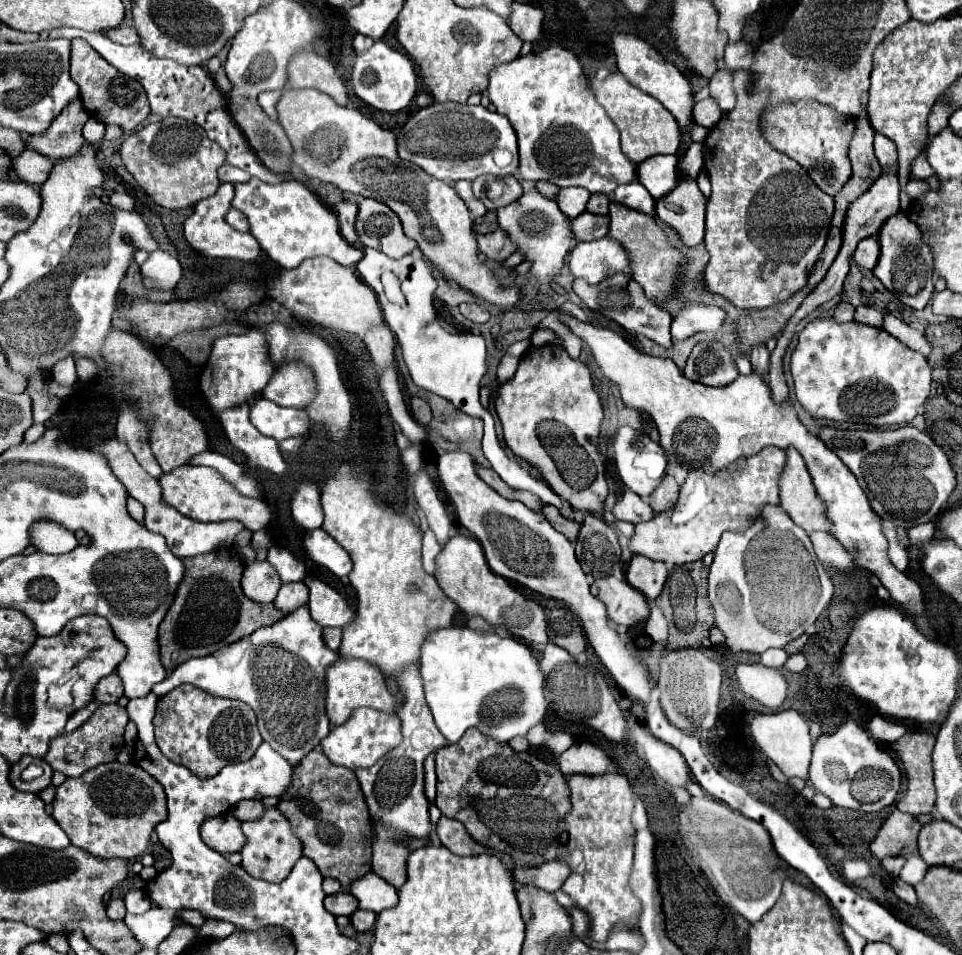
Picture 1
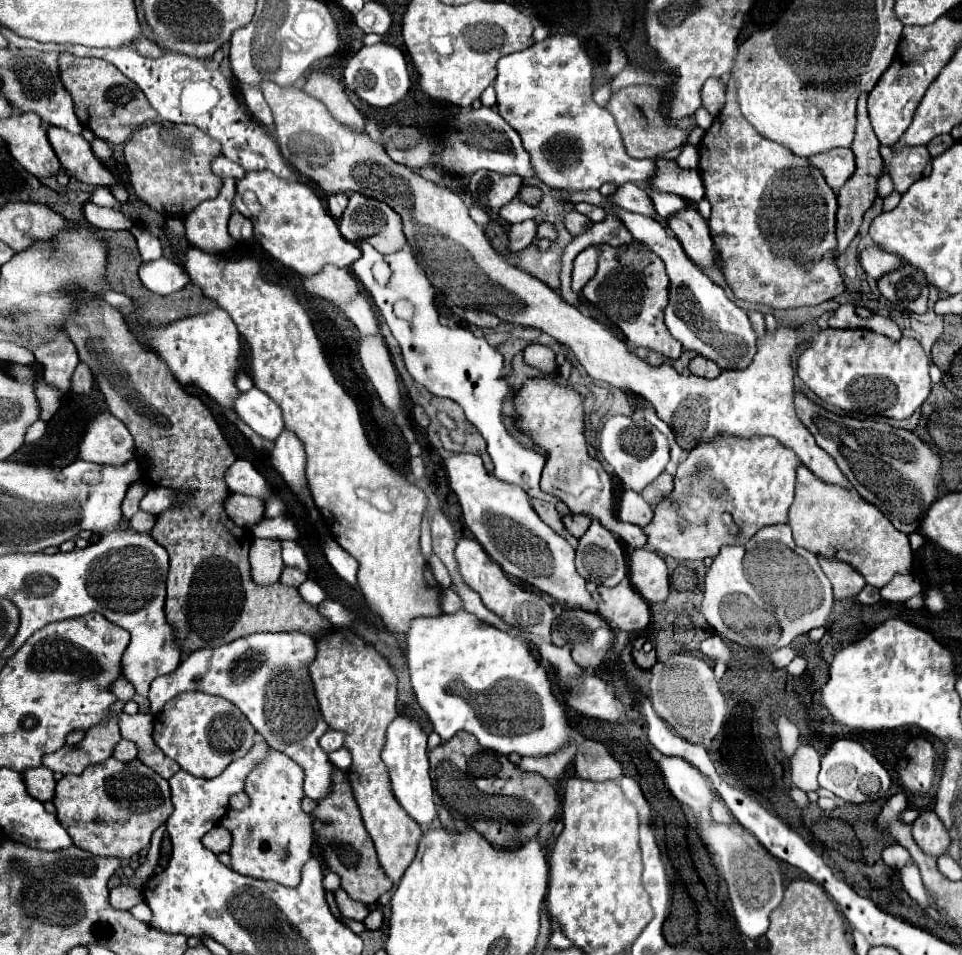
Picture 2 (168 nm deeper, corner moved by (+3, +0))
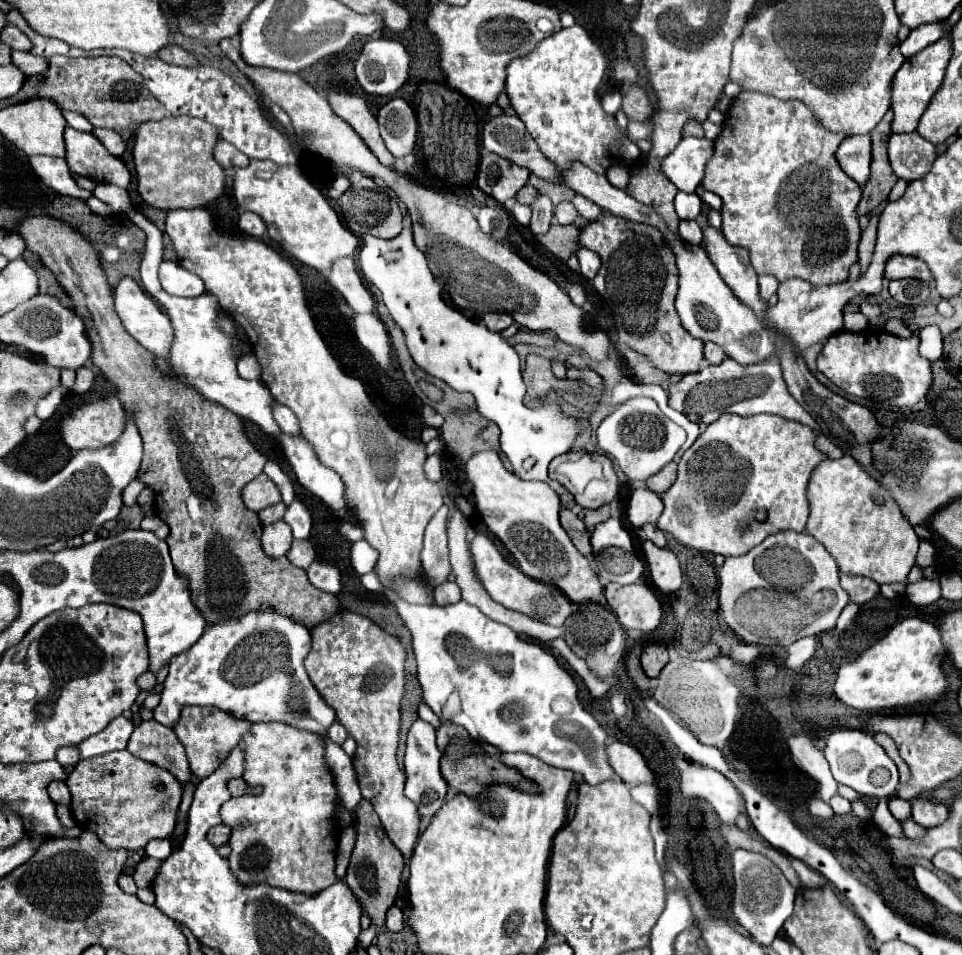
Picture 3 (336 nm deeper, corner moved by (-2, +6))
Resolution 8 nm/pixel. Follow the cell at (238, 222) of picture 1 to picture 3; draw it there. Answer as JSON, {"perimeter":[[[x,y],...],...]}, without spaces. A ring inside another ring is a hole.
{"perimeter":[[[244,211],[244,213],[240,215],[238,227],[240,227],[244,233],[252,235],[252,237],[260,237],[260,235],[266,231],[264,221],[262,221],[256,213],[250,213],[250,211]]]}

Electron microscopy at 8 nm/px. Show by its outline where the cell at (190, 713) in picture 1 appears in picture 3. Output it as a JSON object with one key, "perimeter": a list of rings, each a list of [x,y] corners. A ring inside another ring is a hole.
{"perimeter":[[[184,705],[180,711],[180,719],[178,725],[174,725],[174,733],[178,737],[178,741],[184,745],[188,761],[190,761],[190,769],[198,779],[204,779],[208,775],[212,775],[222,757],[228,755],[234,747],[240,745],[242,741],[242,733],[250,731],[250,721],[242,721],[238,717],[234,717],[232,713],[226,713],[222,709],[214,709],[210,705],[202,707],[202,705]]]}

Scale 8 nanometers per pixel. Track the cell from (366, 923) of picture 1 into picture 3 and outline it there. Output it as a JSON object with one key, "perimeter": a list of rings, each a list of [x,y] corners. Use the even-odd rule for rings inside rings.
{"perimeter":[[[392,905],[388,911],[386,911],[386,929],[388,931],[400,931],[404,927],[404,917],[402,917],[402,911]]]}

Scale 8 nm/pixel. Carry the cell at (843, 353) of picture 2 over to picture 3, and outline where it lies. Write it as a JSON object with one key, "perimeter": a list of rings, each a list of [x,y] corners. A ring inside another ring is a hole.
{"perimeter":[[[864,329],[858,333],[838,331],[820,351],[816,365],[836,387],[854,397],[866,397],[894,407],[914,407],[926,397],[932,385],[930,361],[920,355],[920,337],[896,337],[882,329]]]}

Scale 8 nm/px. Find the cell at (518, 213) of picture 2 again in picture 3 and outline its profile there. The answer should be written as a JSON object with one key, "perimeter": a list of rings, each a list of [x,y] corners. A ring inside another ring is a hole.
{"perimeter":[[[516,203],[516,205],[512,207],[512,215],[514,215],[514,219],[516,219],[520,225],[528,225],[532,213],[530,213],[530,207],[528,207],[528,205]]]}

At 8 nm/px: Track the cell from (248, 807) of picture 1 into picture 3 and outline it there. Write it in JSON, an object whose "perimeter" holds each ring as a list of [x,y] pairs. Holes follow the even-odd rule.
{"perimeter":[[[232,779],[228,783],[228,789],[234,797],[240,797],[240,795],[246,795],[246,793],[252,793],[252,787],[244,781],[244,779]]]}

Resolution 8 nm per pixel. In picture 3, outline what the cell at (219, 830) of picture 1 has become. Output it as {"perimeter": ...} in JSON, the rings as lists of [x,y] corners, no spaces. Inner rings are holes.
{"perimeter":[[[216,825],[208,831],[208,841],[214,845],[214,847],[222,847],[226,845],[230,839],[230,827],[226,825]]]}

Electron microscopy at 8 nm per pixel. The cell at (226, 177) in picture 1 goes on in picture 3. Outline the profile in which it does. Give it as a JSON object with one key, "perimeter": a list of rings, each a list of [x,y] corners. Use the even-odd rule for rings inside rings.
{"perimeter":[[[220,139],[216,149],[214,149],[214,159],[224,167],[224,169],[234,169],[234,167],[246,167],[250,163],[250,159],[240,153],[234,145],[230,145],[228,141]]]}

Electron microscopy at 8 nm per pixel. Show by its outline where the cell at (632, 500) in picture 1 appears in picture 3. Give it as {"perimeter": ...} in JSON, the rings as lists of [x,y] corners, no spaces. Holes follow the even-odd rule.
{"perimeter":[[[636,489],[630,497],[626,515],[634,527],[642,527],[646,523],[656,523],[662,515],[662,509],[664,505],[660,495],[652,493],[650,489]]]}

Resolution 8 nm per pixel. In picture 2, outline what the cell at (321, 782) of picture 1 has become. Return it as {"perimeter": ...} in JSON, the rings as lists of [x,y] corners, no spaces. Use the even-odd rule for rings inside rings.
{"perimeter":[[[337,771],[337,779],[333,779],[333,787],[335,787],[333,795],[329,795],[329,799],[323,799],[313,811],[315,833],[323,847],[323,857],[327,861],[327,867],[341,877],[341,889],[345,889],[349,897],[367,905],[375,905],[383,893],[393,889],[393,881],[385,875],[383,867],[379,865],[375,845],[363,825],[359,807],[355,803],[347,775],[343,771]]]}

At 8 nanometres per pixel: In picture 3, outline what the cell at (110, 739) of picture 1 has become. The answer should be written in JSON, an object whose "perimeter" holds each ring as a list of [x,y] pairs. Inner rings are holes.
{"perimeter":[[[66,747],[66,749],[58,749],[56,753],[56,761],[62,763],[64,767],[70,767],[70,765],[76,765],[80,761],[80,751],[78,747]]]}

